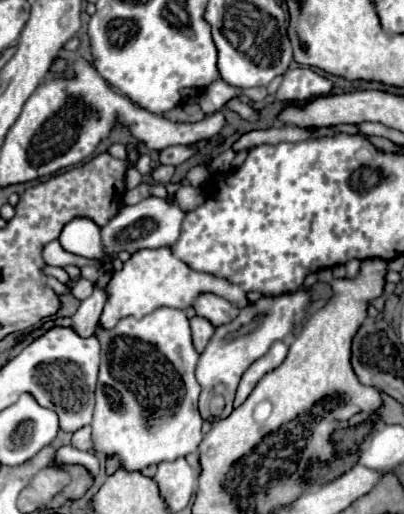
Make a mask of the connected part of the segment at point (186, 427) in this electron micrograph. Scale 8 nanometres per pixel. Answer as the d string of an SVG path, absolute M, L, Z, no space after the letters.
M159 307L141 319L121 319L111 331L97 329L97 337L101 341L101 369L95 389L97 405L91 423L93 449L105 455L115 455L127 471L141 471L147 465L195 453L203 439L203 417L197 407L201 385L195 379L199 353L191 343L189 319L185 313L181 309Z

